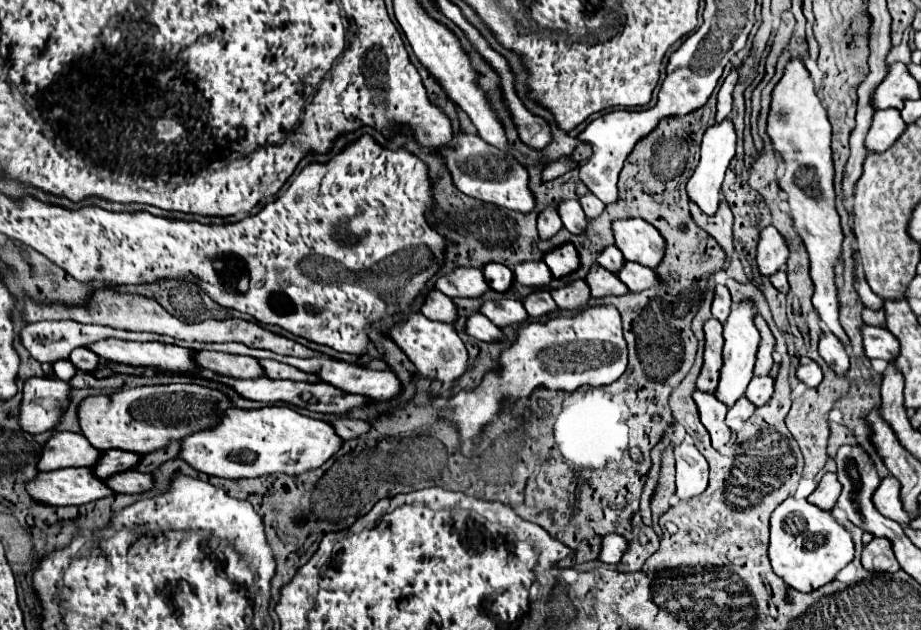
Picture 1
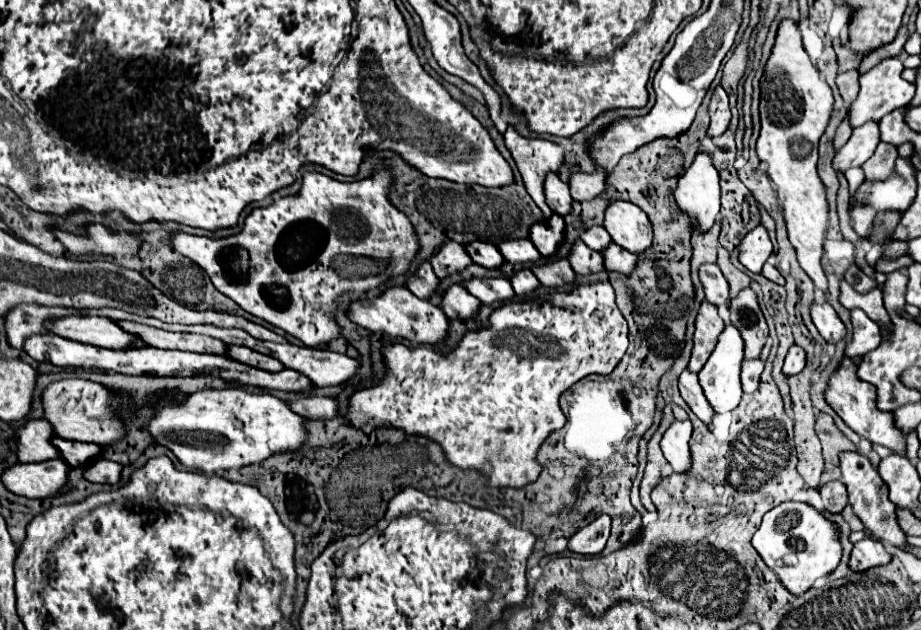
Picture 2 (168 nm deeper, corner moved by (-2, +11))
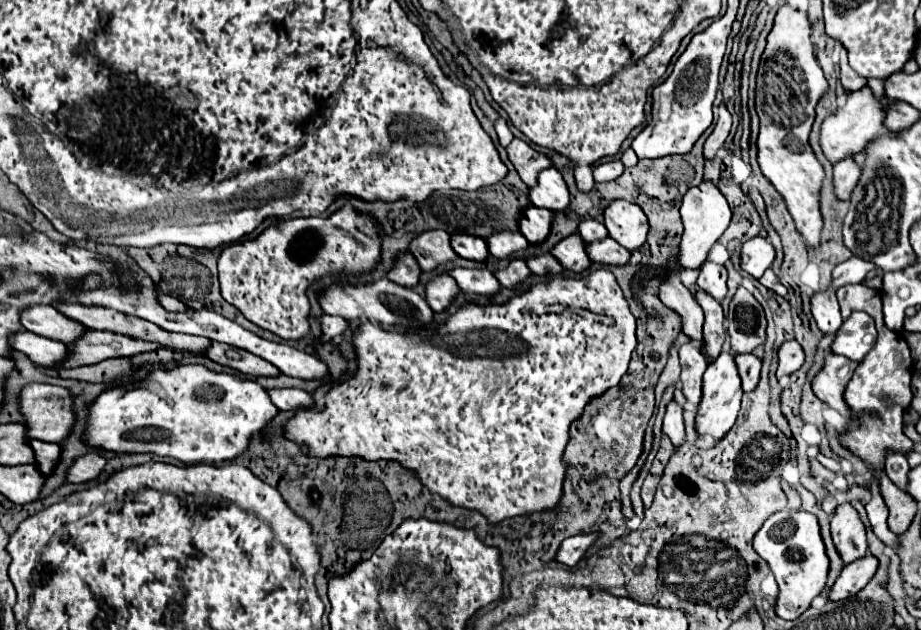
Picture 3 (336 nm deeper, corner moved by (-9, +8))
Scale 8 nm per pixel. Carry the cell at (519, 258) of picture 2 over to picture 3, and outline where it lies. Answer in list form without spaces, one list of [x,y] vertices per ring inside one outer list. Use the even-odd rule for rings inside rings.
[[[495,233],[495,237],[487,237],[487,243],[491,255],[499,259],[507,259],[529,247],[529,241],[521,233]]]

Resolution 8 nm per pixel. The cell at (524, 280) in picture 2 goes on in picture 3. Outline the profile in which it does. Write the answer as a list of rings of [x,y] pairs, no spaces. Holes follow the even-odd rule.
[[[513,259],[507,269],[501,269],[495,273],[495,277],[501,281],[501,285],[509,287],[509,289],[513,289],[515,285],[529,279],[529,275],[531,275],[531,271],[523,259]]]

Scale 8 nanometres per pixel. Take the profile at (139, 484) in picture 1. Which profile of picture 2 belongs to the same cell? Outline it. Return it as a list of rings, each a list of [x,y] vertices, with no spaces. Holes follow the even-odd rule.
[[[96,460],[84,470],[84,478],[98,484],[116,484],[120,482],[120,470],[122,466],[110,460]]]

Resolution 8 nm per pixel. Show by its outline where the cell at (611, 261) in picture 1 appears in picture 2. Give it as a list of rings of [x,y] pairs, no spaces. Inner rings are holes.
[[[590,226],[588,230],[584,230],[584,234],[580,236],[584,240],[584,244],[596,252],[602,252],[610,242],[610,234],[604,230],[604,226]]]

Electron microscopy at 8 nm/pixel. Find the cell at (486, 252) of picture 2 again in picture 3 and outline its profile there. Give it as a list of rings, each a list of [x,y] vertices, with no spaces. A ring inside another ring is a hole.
[[[467,235],[451,237],[451,245],[459,253],[459,257],[465,257],[465,259],[487,261],[487,257],[489,257],[487,241],[483,241],[481,237],[467,237]]]

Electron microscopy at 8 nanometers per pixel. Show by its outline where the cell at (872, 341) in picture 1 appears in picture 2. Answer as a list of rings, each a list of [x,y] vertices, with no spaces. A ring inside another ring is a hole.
[[[860,308],[850,310],[850,320],[852,320],[852,340],[846,344],[844,354],[848,358],[864,356],[866,352],[874,350],[880,344],[880,328]]]

